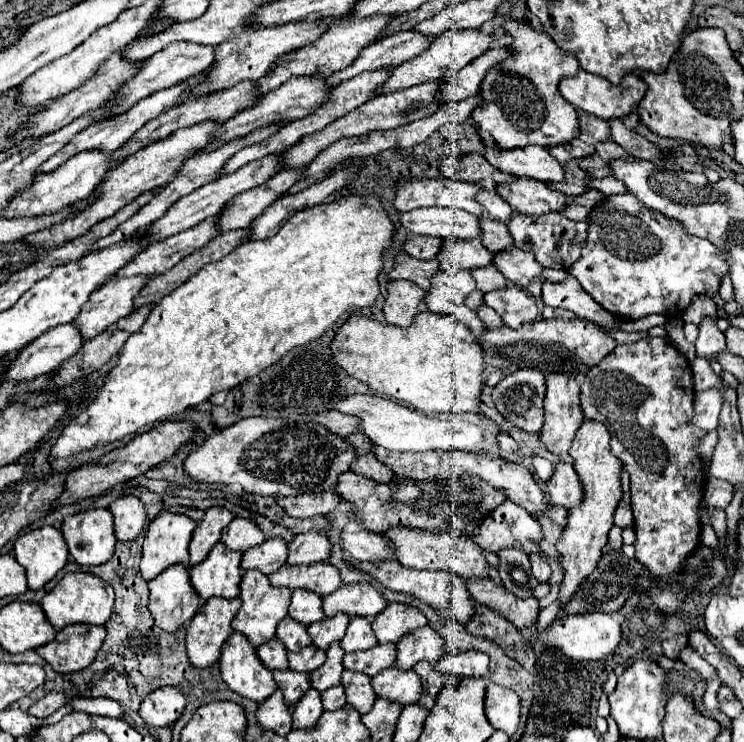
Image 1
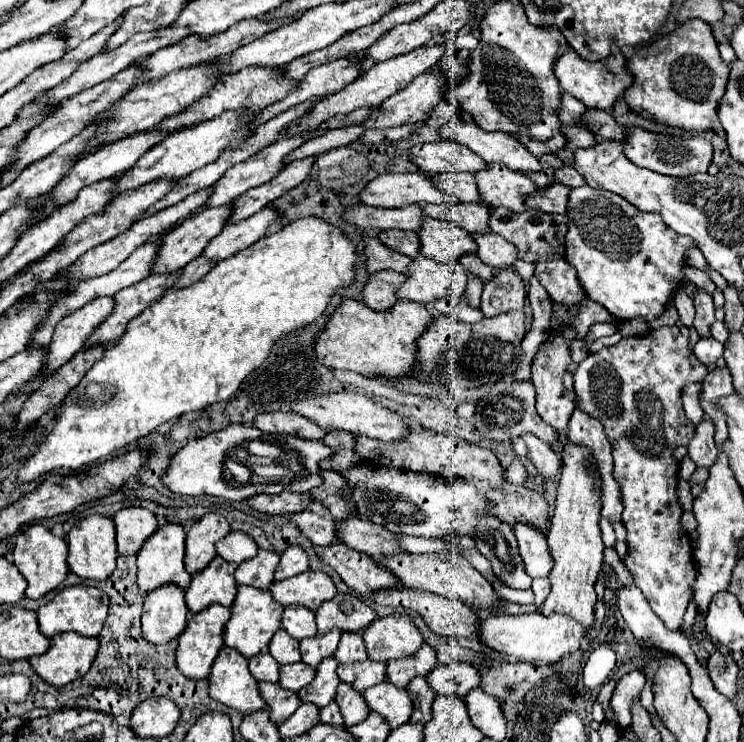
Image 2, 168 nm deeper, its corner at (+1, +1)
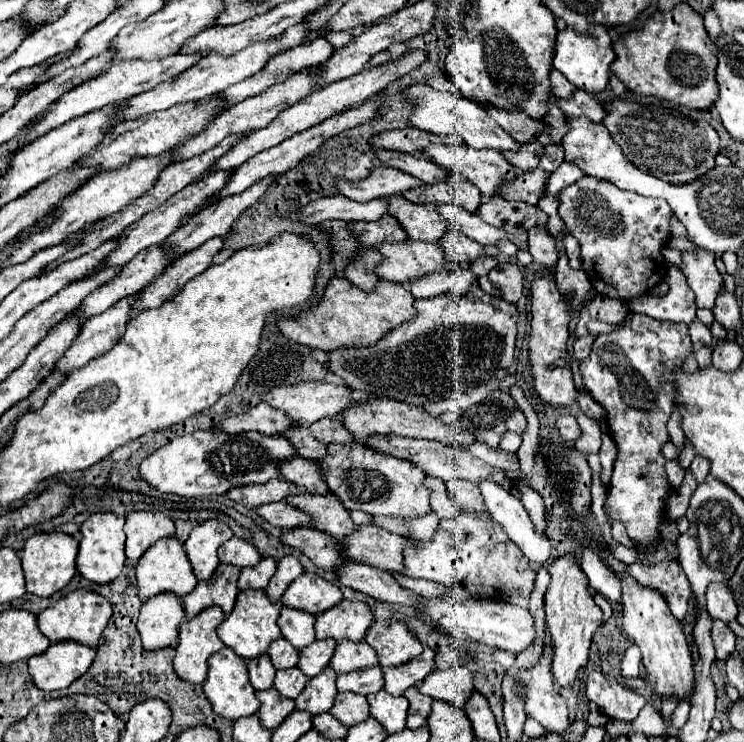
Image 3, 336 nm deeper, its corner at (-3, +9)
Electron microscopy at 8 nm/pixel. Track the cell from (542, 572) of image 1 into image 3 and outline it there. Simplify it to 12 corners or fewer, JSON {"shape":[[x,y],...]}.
{"shape":[[493,481],[479,489],[491,517],[539,565],[551,543],[523,503]]}

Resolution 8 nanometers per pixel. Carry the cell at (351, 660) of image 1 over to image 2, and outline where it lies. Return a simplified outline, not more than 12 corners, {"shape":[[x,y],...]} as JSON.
{"shape":[[369,659],[339,665],[337,677],[355,691],[385,681],[385,665]]}

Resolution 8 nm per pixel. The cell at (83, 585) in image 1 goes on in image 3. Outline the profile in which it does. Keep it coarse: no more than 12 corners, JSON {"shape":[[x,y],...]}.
{"shape":[[75,589],[37,615],[51,643],[97,647],[111,603]]}

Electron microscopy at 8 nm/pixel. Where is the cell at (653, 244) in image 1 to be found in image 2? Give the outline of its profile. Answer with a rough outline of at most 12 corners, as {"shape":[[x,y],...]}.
{"shape":[[605,189],[569,191],[565,259],[615,319],[653,321],[691,239]]}

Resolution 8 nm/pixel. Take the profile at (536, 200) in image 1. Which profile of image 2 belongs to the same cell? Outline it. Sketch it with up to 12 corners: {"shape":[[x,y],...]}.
{"shape":[[487,163],[475,173],[487,207],[523,213],[537,189],[521,171]]}

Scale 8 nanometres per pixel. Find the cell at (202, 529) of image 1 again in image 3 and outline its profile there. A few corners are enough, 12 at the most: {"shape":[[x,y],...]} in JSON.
{"shape":[[219,519],[193,527],[185,553],[197,579],[219,565],[233,531]]}

